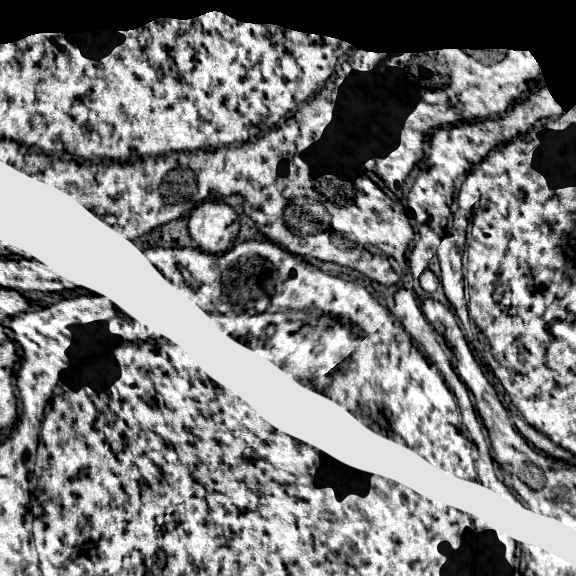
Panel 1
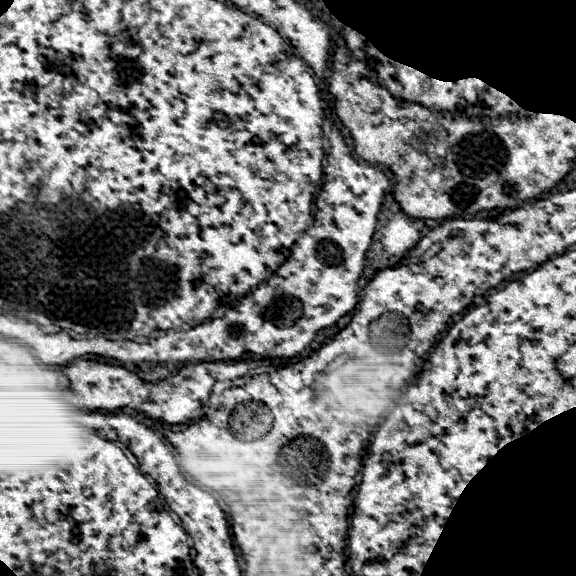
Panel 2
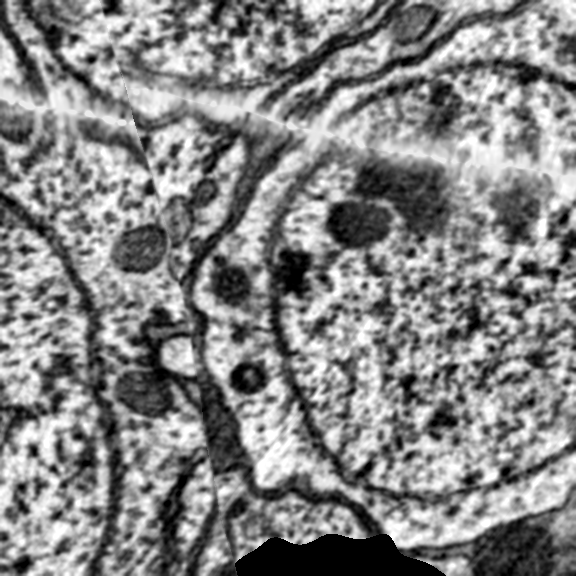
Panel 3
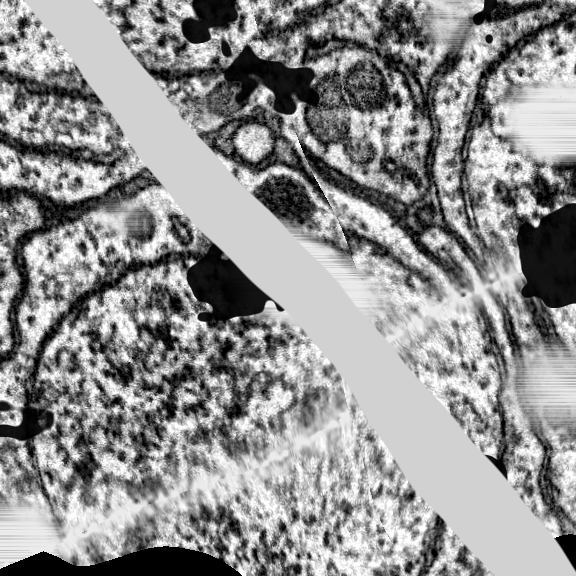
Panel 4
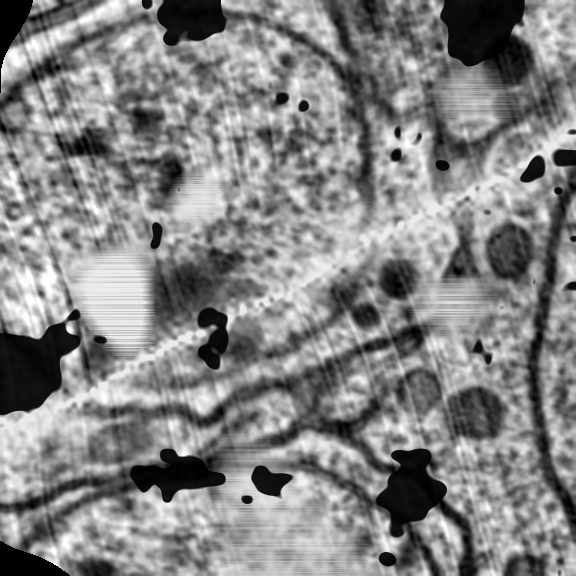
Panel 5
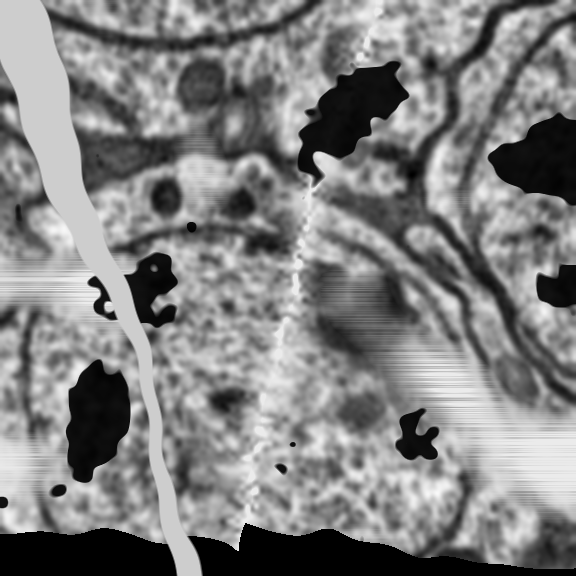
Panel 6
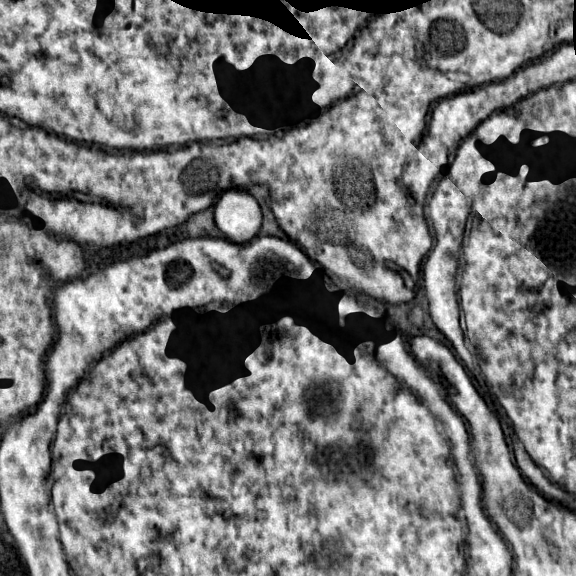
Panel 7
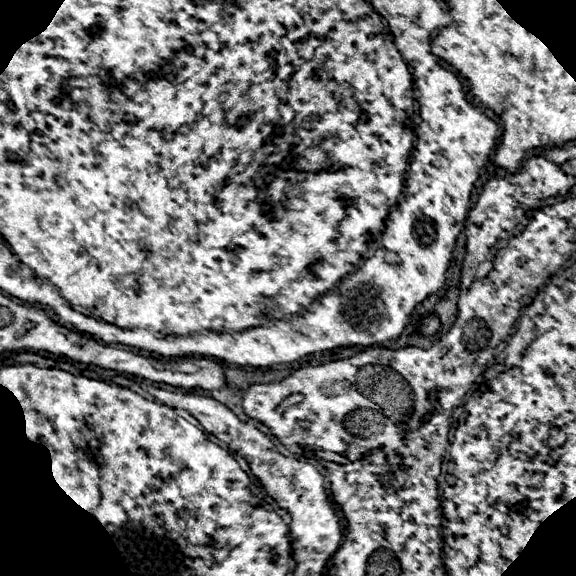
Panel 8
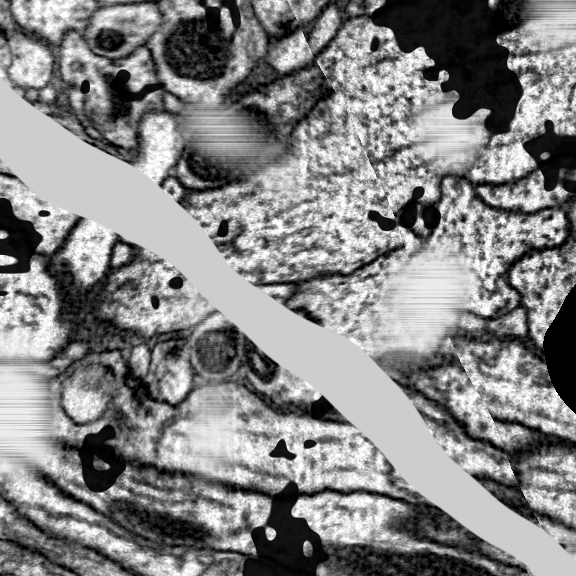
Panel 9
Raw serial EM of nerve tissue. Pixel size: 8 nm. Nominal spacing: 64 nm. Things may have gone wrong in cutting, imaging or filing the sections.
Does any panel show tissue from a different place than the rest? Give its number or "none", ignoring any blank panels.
9

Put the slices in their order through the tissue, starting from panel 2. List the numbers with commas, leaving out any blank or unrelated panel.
2, 5, 6, 3, 7, 1, 4, 8

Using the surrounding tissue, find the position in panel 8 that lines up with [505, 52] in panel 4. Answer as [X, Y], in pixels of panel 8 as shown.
[294, 553]

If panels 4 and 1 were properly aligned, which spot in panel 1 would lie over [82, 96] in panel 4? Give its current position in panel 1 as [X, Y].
[88, 159]

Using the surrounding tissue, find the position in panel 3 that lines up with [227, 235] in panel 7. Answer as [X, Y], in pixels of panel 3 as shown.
[197, 332]

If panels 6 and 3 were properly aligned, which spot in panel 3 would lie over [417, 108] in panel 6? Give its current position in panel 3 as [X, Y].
[178, 145]

